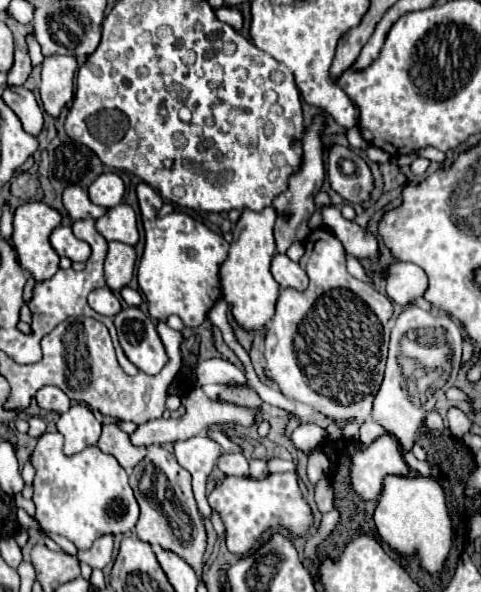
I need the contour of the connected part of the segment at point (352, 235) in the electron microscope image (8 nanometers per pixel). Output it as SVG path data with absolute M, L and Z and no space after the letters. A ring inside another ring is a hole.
M333 205L321 207L321 217L323 217L323 227L331 231L341 245L345 247L347 253L353 257L361 259L377 259L379 249L377 249L377 239L369 235L365 229L355 225L353 221L347 221L341 217L341 211Z

